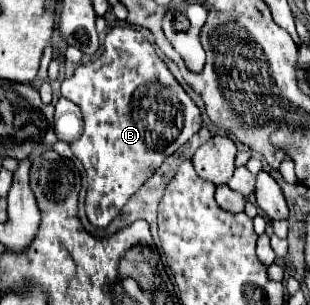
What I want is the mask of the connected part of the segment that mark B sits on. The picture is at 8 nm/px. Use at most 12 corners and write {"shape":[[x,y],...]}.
{"shape":[[134,27],[62,81],[106,229],[202,125]]}

